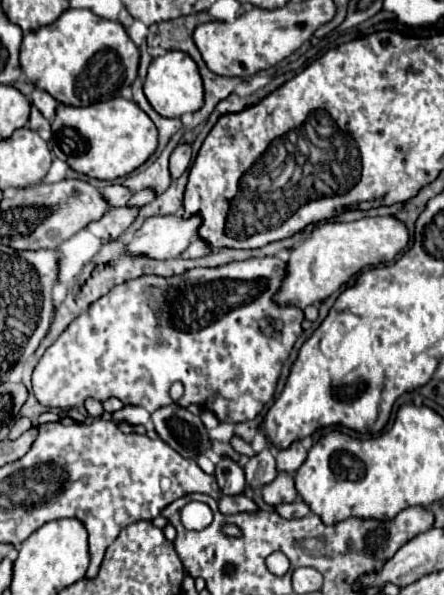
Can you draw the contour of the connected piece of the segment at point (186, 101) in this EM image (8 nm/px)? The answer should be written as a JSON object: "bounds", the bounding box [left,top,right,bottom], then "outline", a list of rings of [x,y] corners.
{"bounds":[143,51,203,117],"outline":[[[167,51],[165,55],[153,59],[143,91],[153,109],[163,117],[181,117],[183,113],[195,113],[203,107],[203,83],[199,69],[195,61],[181,51]]]}

